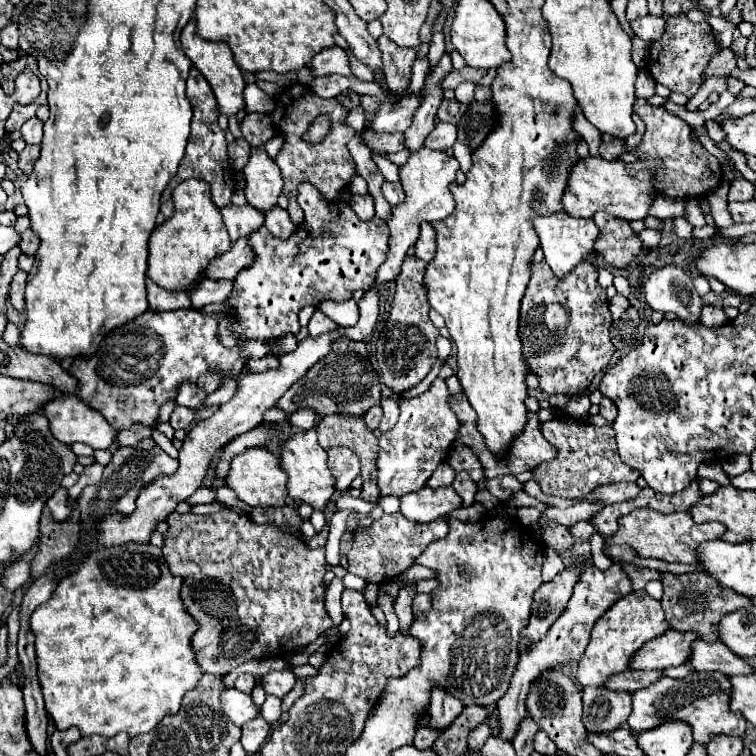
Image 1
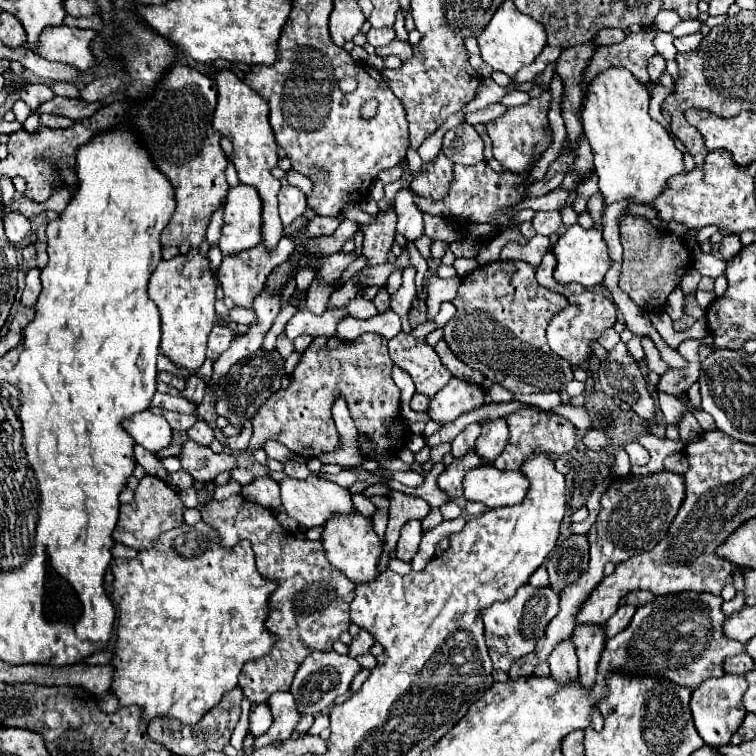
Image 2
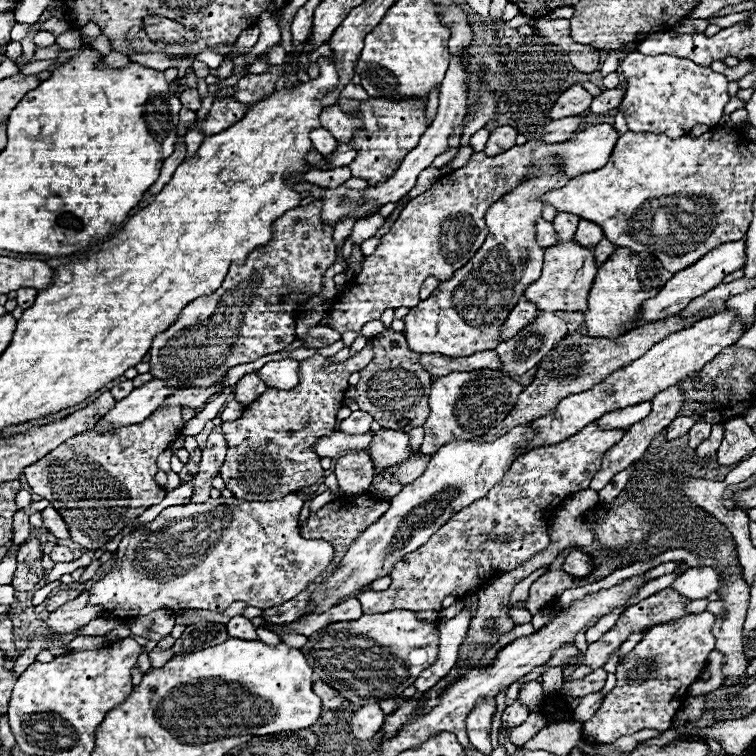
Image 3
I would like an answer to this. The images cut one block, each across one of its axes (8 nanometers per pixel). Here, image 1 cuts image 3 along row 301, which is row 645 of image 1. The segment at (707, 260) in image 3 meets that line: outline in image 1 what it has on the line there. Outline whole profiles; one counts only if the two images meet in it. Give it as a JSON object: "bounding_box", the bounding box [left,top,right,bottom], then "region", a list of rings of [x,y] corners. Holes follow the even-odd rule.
{"bounding_box":[632,628,696,670],"region":[[[670,628],[660,638],[648,642],[632,658],[632,670],[664,670],[686,664],[692,656],[692,642],[696,638],[696,632],[678,632]]]}

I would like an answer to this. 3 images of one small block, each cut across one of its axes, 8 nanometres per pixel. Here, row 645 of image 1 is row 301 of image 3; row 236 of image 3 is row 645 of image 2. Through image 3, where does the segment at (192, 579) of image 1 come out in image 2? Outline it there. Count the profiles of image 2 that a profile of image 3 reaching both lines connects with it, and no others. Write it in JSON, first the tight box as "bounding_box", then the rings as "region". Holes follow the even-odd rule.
{"bounding_box":[200,496,356,704],"region":[[[230,496],[224,502],[212,498],[200,508],[200,512],[202,522],[218,530],[222,546],[232,548],[240,540],[250,540],[256,554],[258,572],[264,578],[278,582],[278,588],[270,598],[268,618],[264,622],[266,630],[276,636],[276,642],[270,654],[248,662],[238,680],[238,686],[242,688],[248,702],[262,704],[270,698],[270,694],[288,690],[292,684],[292,674],[296,674],[296,666],[300,666],[308,654],[332,650],[332,644],[342,632],[348,630],[348,612],[356,584],[326,560],[320,540],[302,540],[286,532],[276,516],[260,504],[248,502],[242,496]]]}

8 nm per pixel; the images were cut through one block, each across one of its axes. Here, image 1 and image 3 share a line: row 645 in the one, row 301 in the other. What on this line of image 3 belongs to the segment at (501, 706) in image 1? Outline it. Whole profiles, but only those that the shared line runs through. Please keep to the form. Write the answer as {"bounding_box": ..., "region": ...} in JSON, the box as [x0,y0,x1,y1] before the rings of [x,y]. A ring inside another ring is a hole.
{"bounding_box":[524,242,598,312],"region":[[[564,242],[558,246],[546,248],[542,276],[536,284],[528,286],[524,292],[526,300],[532,300],[542,312],[584,312],[588,308],[588,292],[596,278],[598,264],[590,248],[584,248],[576,242]]]}

